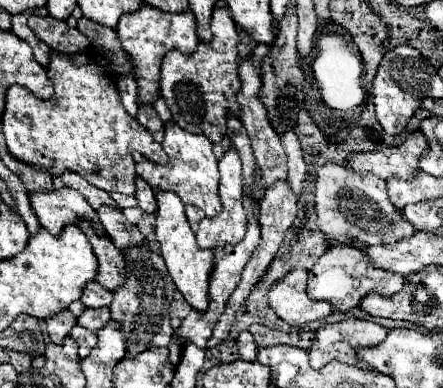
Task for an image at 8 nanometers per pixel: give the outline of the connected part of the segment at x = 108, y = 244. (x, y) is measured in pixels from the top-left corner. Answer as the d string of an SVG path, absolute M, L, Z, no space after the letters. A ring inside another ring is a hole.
M86 218L78 220L80 230L84 230L84 234L88 236L94 254L98 258L98 282L102 286L106 286L108 290L116 290L116 286L122 284L122 270L124 270L124 258L120 254L120 250L114 246L114 242L110 240L108 234L98 234L94 228L94 222L88 222Z

